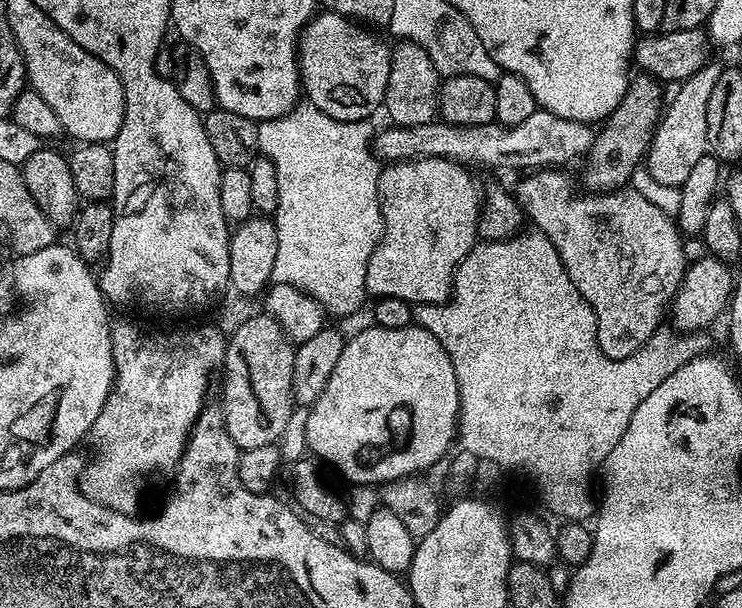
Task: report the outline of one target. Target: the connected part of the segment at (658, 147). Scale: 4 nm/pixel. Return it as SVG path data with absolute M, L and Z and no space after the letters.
M709 62L702 66L702 70L698 70L698 74L694 74L690 78L679 81L676 93L671 93L670 99L667 101L666 107L663 109L660 122L656 126L656 131L652 133L652 138L646 153L646 167L658 182L662 182L662 186L674 186L679 188L682 182L686 182L690 170L698 162L698 158L709 155L708 139L706 138L706 106L710 106L710 94L714 91L714 85L718 83L719 76L724 72L725 65Z

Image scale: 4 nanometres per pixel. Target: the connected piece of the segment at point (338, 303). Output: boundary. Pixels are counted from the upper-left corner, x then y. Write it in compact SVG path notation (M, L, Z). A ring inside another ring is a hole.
M307 102L297 103L296 107L285 116L279 116L273 120L261 120L258 123L258 142L260 143L259 155L267 156L270 162L274 162L274 170L278 174L278 206L274 213L276 229L278 230L278 258L274 258L274 270L272 280L278 284L289 284L295 288L301 288L306 294L310 294L320 305L325 313L332 316L352 316L366 301L366 266L370 262L370 254L374 254L376 245L380 243L384 235L384 223L382 222L382 210L378 202L378 178L382 167L381 161L372 150L371 142L374 128L371 128L368 120L339 120L330 118L318 106Z

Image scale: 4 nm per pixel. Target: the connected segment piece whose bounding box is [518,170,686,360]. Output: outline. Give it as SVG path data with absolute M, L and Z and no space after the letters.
M536 170L520 184L518 199L525 217L532 220L535 227L558 250L570 274L570 282L578 286L578 294L590 302L596 315L596 341L611 360L625 360L634 354L661 327L663 318L669 311L673 298L680 288L684 277L686 259L684 260L685 237L682 235L675 219L667 216L658 206L646 202L638 194L625 186L614 192L598 192L576 196L576 188L564 170Z

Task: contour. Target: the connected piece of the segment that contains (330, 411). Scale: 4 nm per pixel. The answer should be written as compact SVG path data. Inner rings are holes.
M369 326L345 339L342 358L338 358L338 363L334 365L334 374L330 374L330 382L326 382L326 390L322 390L320 397L310 405L307 412L308 417L304 420L304 440L308 443L309 450L313 452L309 452L313 457L319 458L329 469L331 469L330 467L337 468L346 479L353 480L351 482L353 485L383 486L395 480L404 480L408 476L420 476L438 459L449 455L448 447L457 439L460 419L458 378L454 374L450 354L446 354L446 350L442 350L442 342L438 342L438 338L434 338L434 334L430 334L430 330L419 326L409 326L402 330Z

